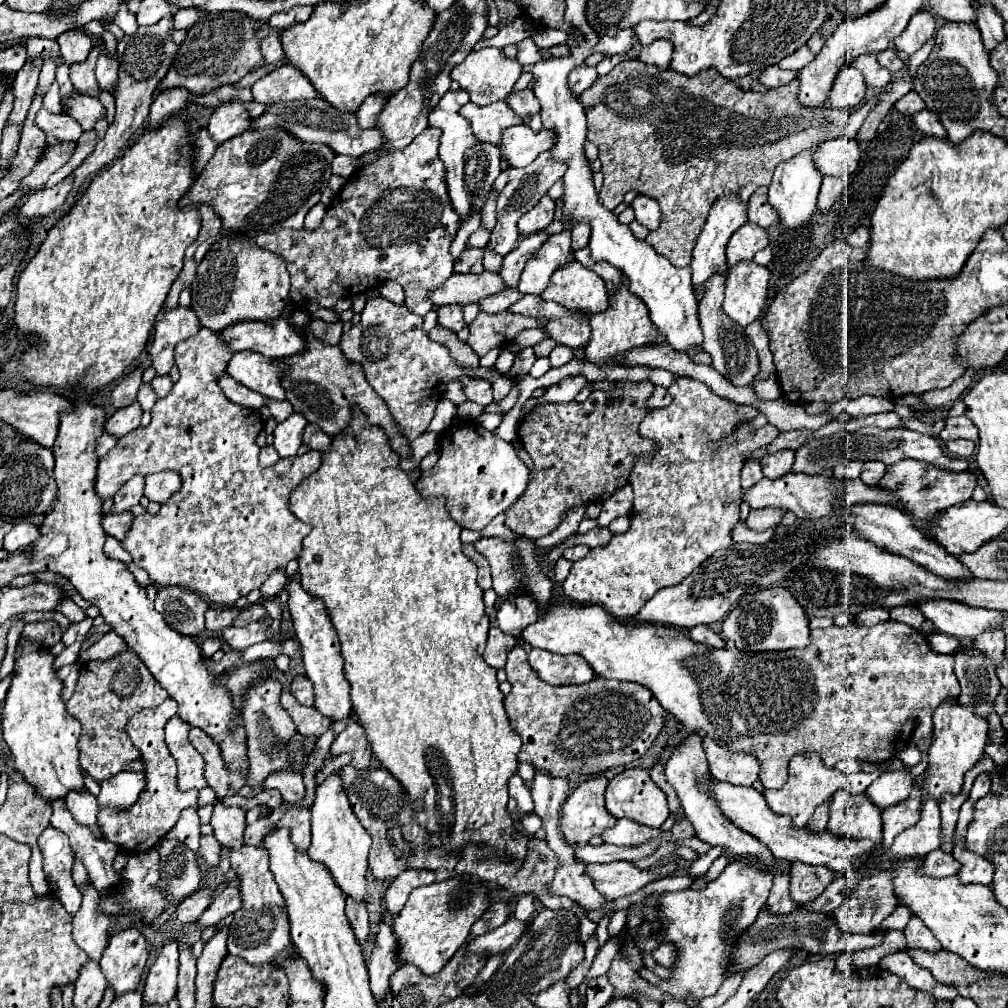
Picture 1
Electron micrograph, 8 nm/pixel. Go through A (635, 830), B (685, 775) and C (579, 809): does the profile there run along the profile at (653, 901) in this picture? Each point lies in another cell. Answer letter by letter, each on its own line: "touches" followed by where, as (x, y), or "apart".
A: apart
B: touches (742, 858)
C: apart

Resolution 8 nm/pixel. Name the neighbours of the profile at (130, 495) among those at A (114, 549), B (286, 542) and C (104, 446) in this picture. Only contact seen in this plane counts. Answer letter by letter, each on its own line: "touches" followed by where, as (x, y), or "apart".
A: apart
B: touches (127, 481)
C: apart

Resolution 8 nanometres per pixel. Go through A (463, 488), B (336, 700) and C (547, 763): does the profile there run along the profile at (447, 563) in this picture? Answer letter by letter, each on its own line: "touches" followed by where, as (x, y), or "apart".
A: touches (445, 502)
B: touches (335, 632)
C: touches (513, 728)

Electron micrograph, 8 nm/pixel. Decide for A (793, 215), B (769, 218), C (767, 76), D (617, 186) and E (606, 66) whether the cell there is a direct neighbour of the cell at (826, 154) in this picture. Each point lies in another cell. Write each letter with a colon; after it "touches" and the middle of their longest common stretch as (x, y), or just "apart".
A: touches (815, 163)
B: apart
C: apart
D: touches (830, 138)
E: apart

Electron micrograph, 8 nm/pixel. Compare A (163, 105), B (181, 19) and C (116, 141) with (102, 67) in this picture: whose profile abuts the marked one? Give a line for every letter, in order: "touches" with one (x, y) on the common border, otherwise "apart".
A: apart
B: apart
C: touches (118, 75)

